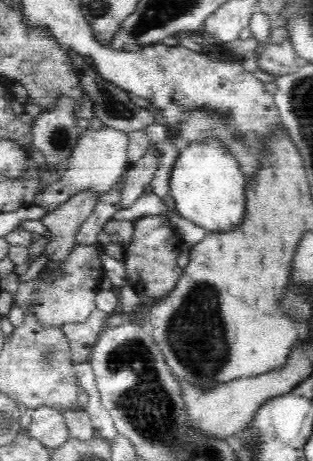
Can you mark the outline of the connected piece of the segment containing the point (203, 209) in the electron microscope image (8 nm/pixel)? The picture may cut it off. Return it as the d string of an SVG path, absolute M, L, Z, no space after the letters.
M219 138L189 141L176 159L169 183L178 213L207 231L224 232L236 228L244 218L247 177Z

